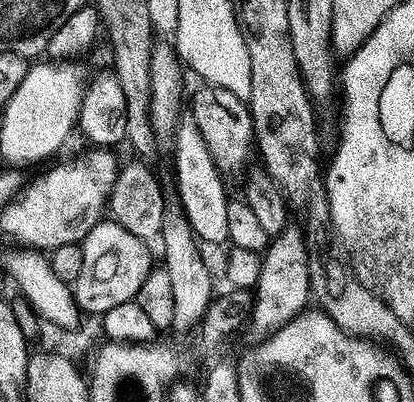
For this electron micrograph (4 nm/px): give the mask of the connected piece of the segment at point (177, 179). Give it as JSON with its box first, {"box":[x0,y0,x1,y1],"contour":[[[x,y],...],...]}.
{"box":[172,124,228,242],"contour":[[[179,124],[176,126],[172,139],[174,146],[174,182],[178,185],[178,198],[182,201],[180,210],[186,215],[187,222],[191,226],[194,237],[206,242],[223,242],[228,239],[228,195],[220,179],[220,171],[217,169],[204,138],[193,124]]]}

